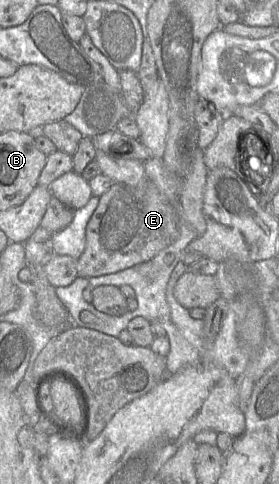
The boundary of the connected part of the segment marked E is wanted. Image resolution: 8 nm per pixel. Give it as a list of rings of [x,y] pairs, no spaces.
[[[146,176],[146,182],[139,187],[124,183],[112,183],[99,203],[86,227],[86,246],[77,260],[78,277],[91,278],[112,274],[152,260],[172,244],[179,236],[179,221],[173,205]]]

